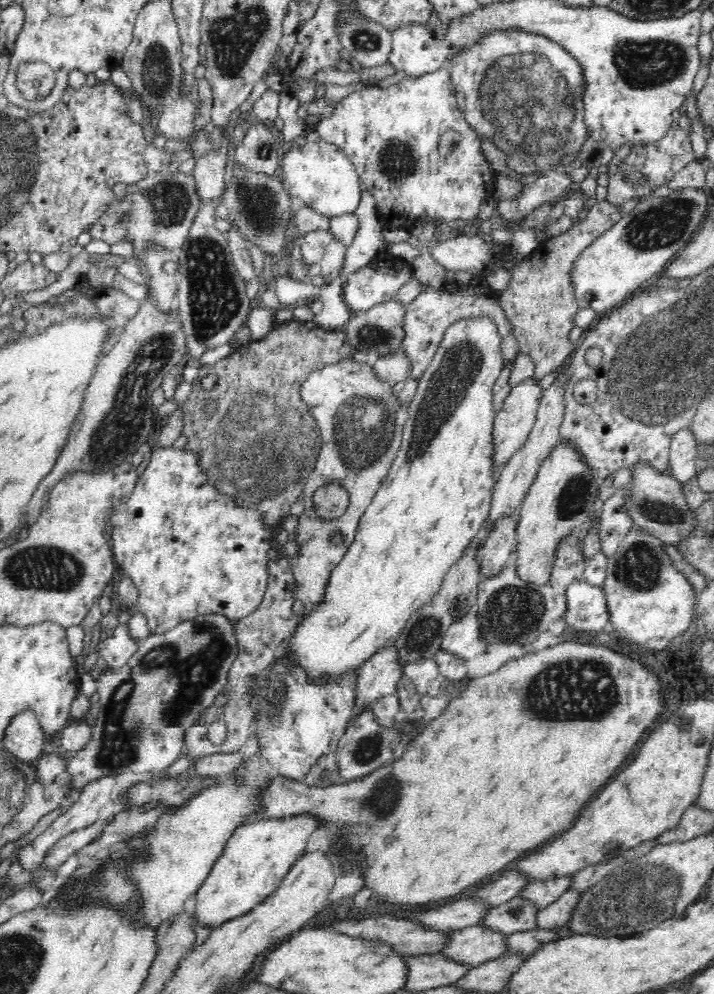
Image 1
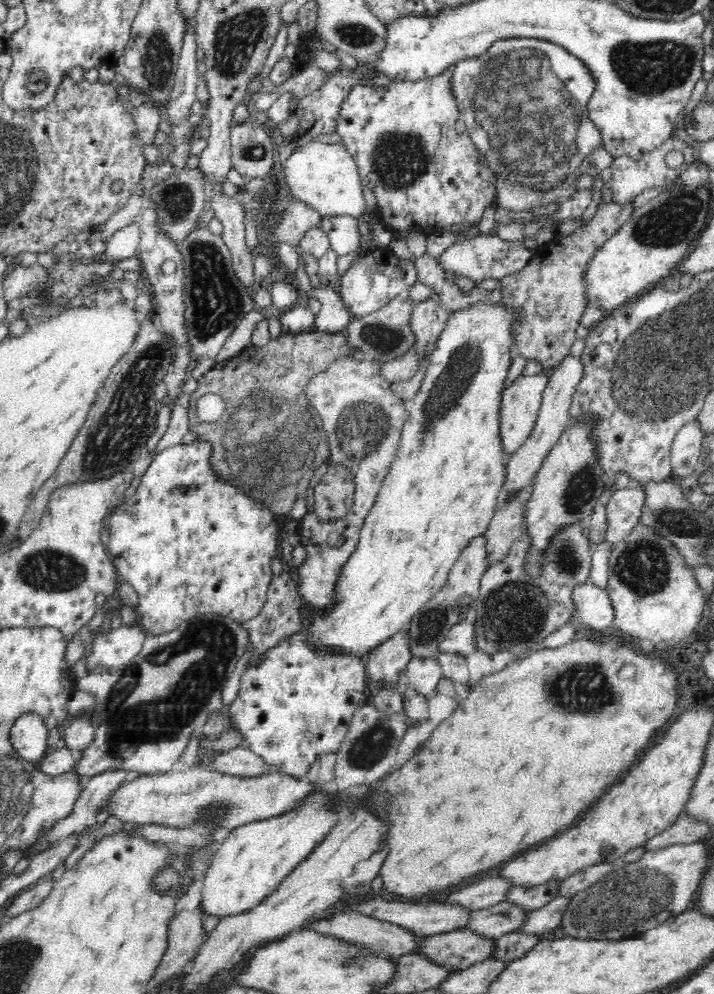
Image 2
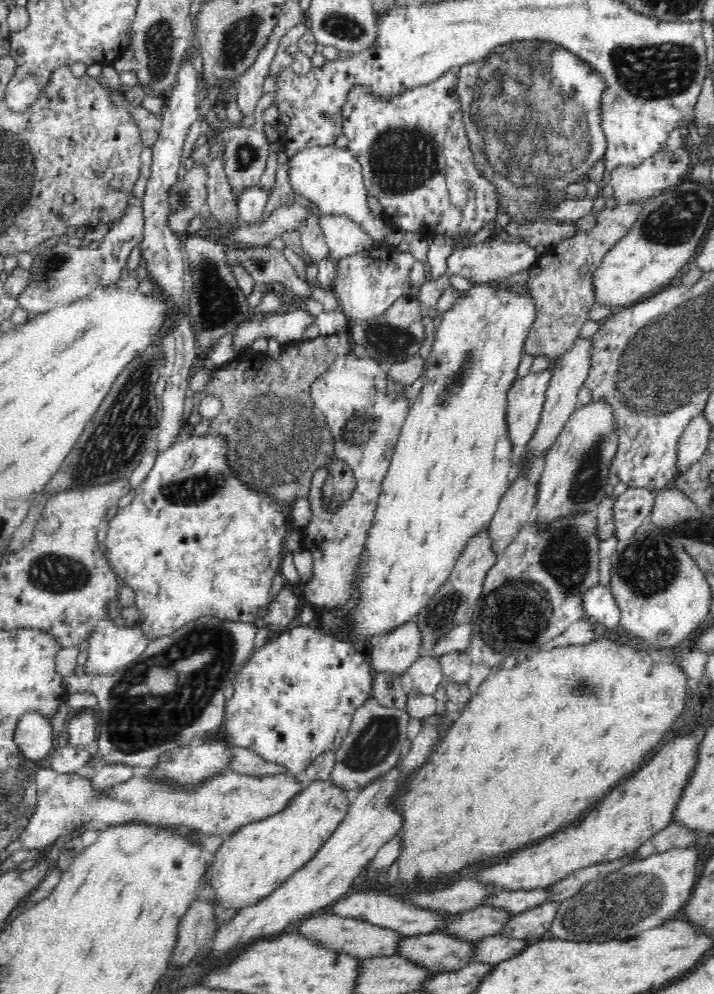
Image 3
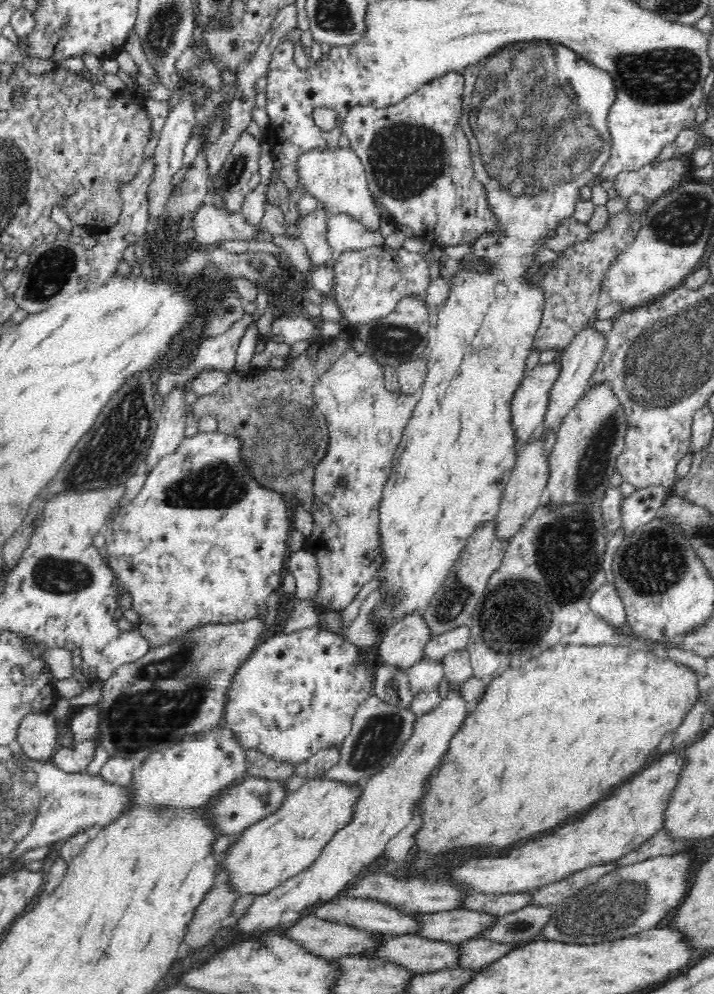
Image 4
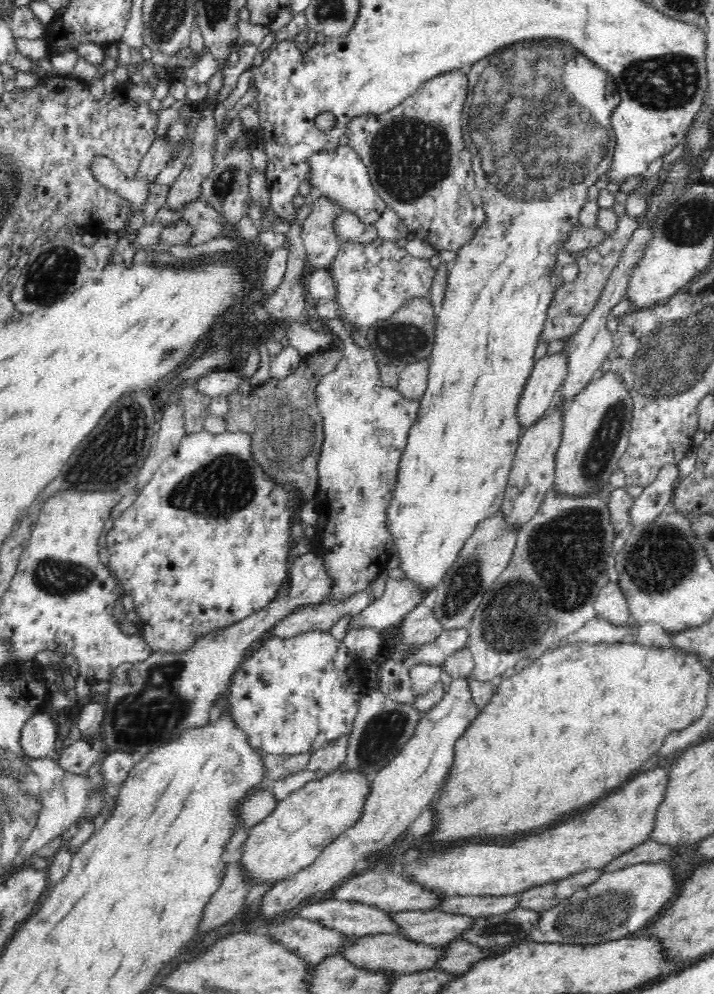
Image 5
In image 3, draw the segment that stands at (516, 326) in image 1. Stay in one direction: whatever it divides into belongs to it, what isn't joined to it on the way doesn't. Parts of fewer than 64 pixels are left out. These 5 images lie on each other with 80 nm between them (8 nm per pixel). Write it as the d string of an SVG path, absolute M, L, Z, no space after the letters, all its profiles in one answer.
M618 203L614 208L605 206L596 216L596 226L590 230L578 231L572 238L547 248L546 254L535 260L528 269L528 280L522 293L533 302L535 315L523 342L522 354L532 358L544 357L554 363L564 356L579 338L580 329L587 320L590 307L594 305L594 291L591 283L592 271L600 264L604 253L632 228L641 203Z

